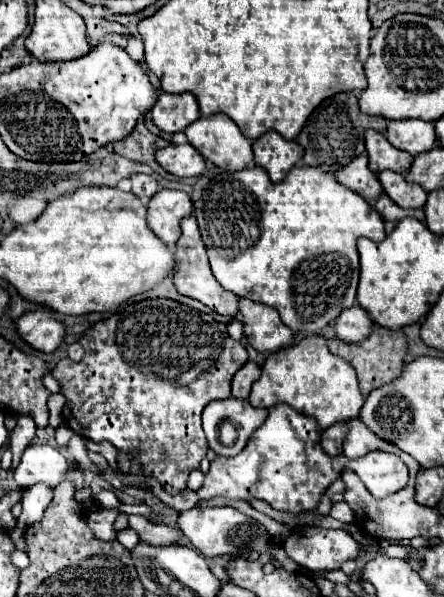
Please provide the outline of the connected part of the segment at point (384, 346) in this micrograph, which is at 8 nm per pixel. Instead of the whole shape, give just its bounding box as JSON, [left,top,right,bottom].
[328,325,408,395]

